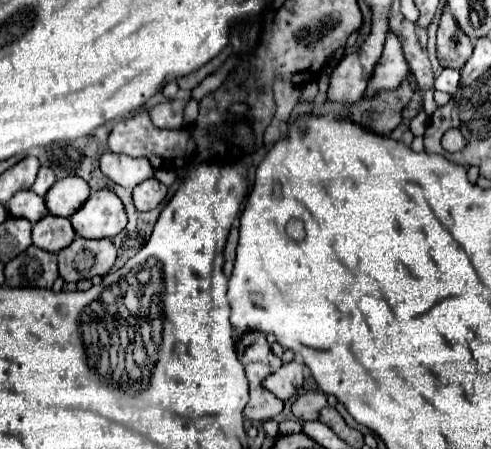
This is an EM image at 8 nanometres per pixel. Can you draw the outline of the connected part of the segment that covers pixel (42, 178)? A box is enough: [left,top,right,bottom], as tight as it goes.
[32,167,56,195]

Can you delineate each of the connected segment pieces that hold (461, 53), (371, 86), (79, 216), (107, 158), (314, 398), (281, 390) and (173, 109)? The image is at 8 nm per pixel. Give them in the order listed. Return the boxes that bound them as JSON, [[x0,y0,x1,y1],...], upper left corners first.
[[438,7,472,69],[366,33,410,95],[70,189,126,239],[100,151,154,189],[292,391,336,421],[262,361,302,401],[154,99,186,129]]

